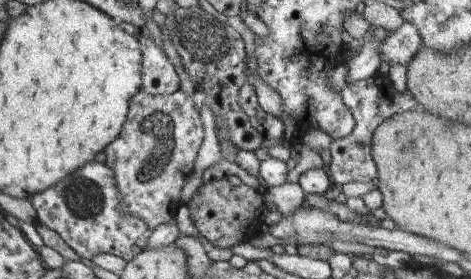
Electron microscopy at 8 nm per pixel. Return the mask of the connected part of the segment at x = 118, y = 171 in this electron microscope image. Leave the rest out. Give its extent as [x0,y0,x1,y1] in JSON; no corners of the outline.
[104,88,204,228]

